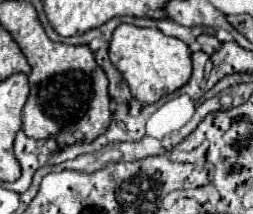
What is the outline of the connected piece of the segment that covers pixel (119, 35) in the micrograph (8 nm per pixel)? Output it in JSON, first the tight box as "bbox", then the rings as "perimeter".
{"bbox":[109,24,191,104],"perimeter":[[[119,24],[109,42],[109,58],[123,74],[131,94],[141,104],[153,104],[159,98],[173,94],[185,86],[191,78],[191,52],[189,46],[179,40],[165,36],[157,28],[139,28],[133,24]]]}

